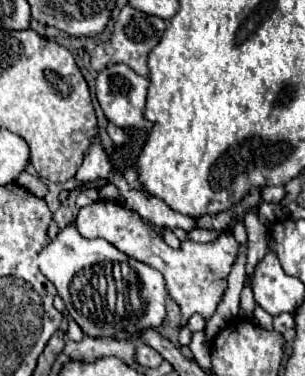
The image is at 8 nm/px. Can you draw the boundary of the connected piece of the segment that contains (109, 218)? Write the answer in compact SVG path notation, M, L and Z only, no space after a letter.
M99 200L79 208L75 216L75 228L85 238L103 238L121 252L125 252L129 258L135 258L139 262L157 268L165 276L165 284L171 298L181 308L181 326L185 326L195 312L199 312L205 318L205 322L213 316L219 300L225 294L227 274L239 250L239 244L235 242L231 232L221 232L221 236L209 244L197 244L185 240L181 242L181 248L171 248L149 224L143 222L143 218L137 212L131 212L121 202L109 202L109 200Z

